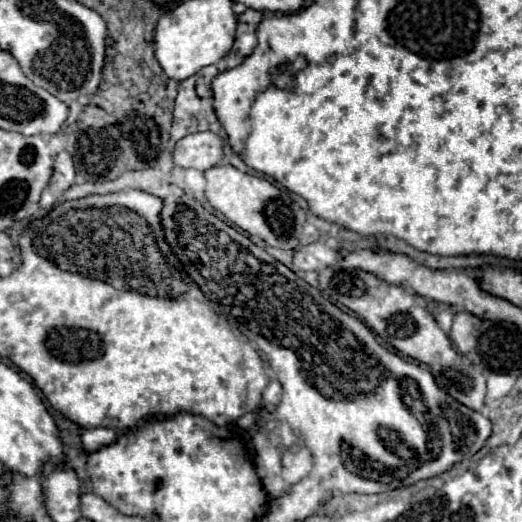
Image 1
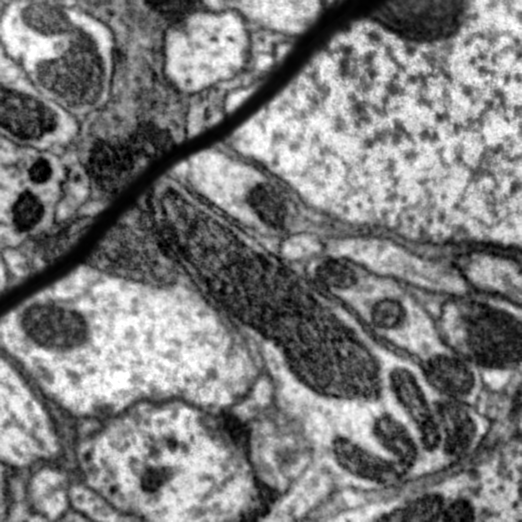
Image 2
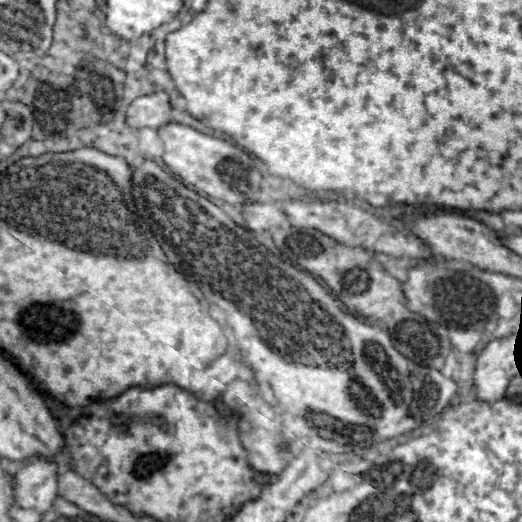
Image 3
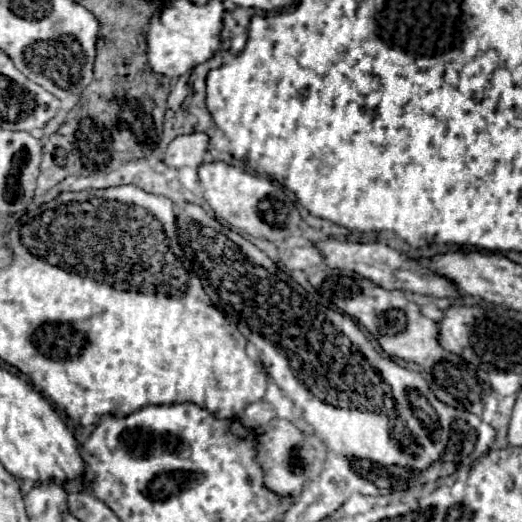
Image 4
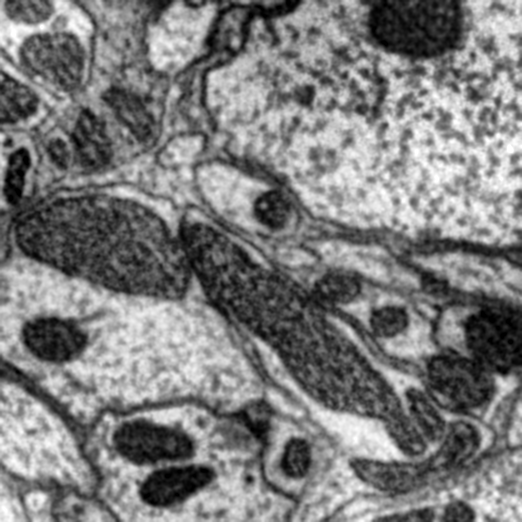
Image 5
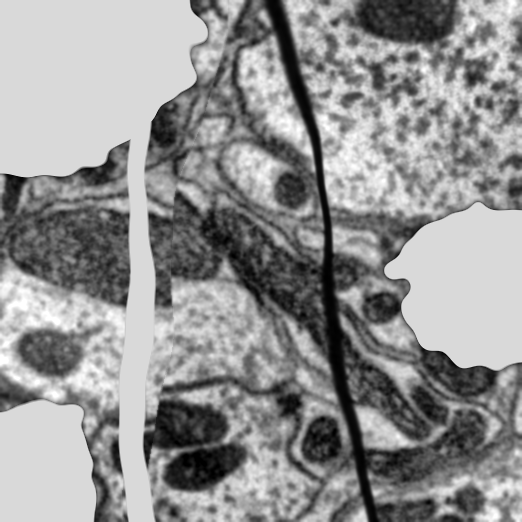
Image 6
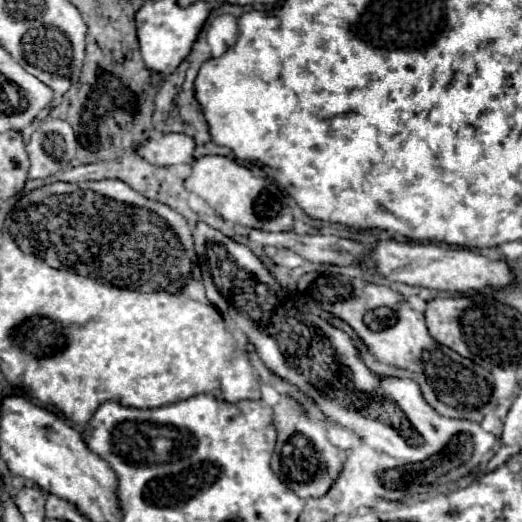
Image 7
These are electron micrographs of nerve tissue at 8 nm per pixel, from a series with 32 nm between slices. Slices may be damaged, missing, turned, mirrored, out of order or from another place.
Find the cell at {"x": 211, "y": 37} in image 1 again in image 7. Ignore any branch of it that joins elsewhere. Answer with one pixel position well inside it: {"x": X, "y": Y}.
{"x": 167, "y": 33}

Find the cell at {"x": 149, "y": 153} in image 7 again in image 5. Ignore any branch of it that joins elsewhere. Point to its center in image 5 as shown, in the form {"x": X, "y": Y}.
{"x": 184, "y": 151}

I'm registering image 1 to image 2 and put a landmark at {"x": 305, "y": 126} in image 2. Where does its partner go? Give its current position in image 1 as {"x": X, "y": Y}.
{"x": 319, "y": 142}

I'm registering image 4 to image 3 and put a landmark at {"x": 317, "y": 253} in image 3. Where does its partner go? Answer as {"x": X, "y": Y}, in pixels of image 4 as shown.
{"x": 357, "y": 295}

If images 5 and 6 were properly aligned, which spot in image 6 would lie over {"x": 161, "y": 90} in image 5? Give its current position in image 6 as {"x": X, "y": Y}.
{"x": 191, "y": 101}

